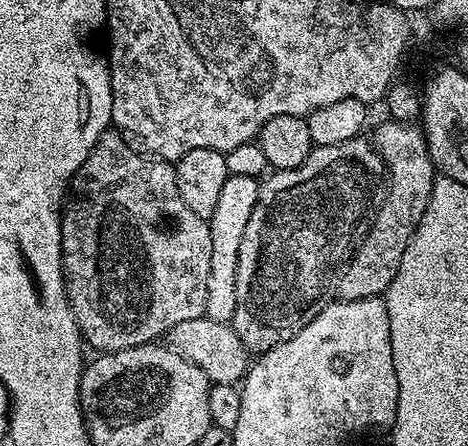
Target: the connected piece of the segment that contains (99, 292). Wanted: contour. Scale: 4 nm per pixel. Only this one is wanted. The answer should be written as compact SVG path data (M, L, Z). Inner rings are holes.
M107 129L88 153L84 165L80 165L80 169L71 179L68 198L65 200L62 213L62 273L66 277L66 296L74 311L78 328L82 330L83 340L89 346L91 343L98 353L123 351L161 340L161 335L163 338L182 321L192 321L196 317L205 315L208 305L208 273L212 269L212 233L209 222L196 217L196 213L192 213L192 209L184 205L184 197L180 197L180 189L176 185L173 162L147 157L137 150L134 152L133 149L135 150L117 130Z

